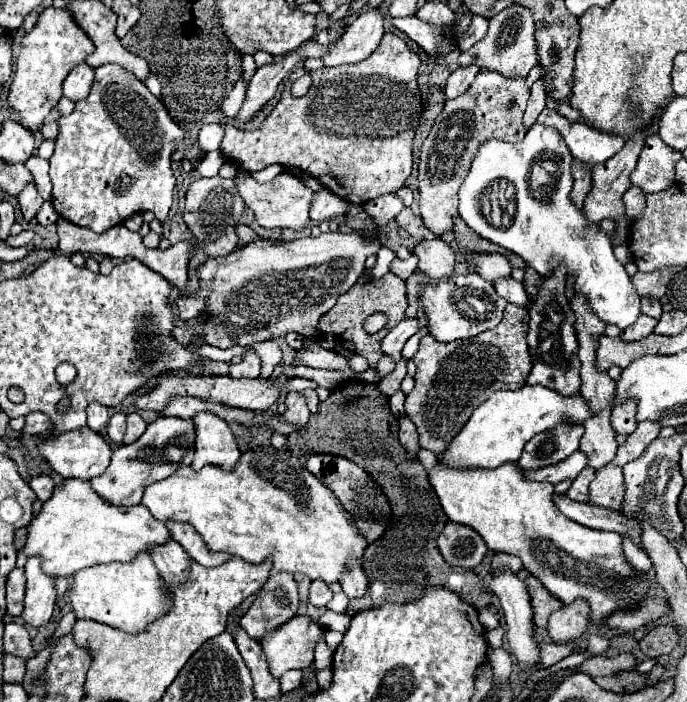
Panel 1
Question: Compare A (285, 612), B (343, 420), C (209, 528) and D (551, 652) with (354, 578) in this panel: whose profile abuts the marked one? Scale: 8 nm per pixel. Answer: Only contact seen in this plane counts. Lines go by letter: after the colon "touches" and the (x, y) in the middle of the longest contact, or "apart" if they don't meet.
A: apart
B: touches (364, 572)
C: touches (348, 566)
D: apart

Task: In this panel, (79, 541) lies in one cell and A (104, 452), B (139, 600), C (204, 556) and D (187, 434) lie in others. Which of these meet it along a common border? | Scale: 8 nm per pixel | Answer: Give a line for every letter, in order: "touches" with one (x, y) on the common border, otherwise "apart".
A: touches (78, 478)
B: touches (108, 562)
C: touches (168, 529)
D: touches (106, 501)

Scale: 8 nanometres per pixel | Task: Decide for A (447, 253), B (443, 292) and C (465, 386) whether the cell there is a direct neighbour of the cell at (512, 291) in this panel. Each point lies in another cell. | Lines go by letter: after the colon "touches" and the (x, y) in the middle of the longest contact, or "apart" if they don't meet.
A: apart
B: touches (499, 294)
C: touches (518, 305)

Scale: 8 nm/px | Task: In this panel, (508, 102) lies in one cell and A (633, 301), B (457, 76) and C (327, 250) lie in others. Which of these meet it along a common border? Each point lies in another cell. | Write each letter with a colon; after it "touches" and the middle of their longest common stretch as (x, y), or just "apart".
A: touches (473, 160)
B: touches (466, 89)
C: apart

